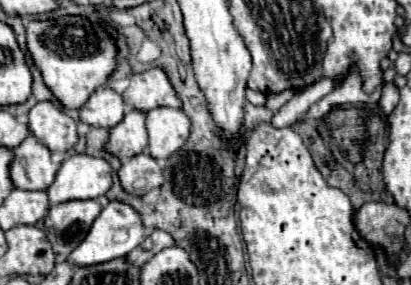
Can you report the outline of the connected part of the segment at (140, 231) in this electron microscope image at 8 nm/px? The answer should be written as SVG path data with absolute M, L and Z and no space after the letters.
M110 201L102 209L102 213L96 217L96 221L92 225L92 231L88 231L84 241L68 255L68 261L74 267L88 267L88 265L96 265L96 263L106 263L106 261L118 259L118 257L126 257L144 239L146 239L146 229L140 221L140 215L126 203Z

